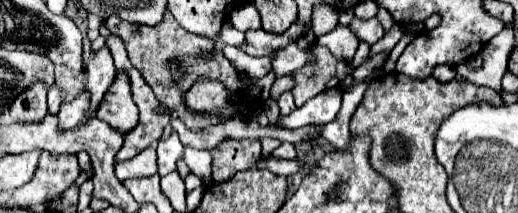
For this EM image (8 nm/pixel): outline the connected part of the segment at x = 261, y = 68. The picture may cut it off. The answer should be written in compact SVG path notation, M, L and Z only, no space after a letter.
M235 46L223 48L223 54L237 66L237 70L251 76L251 78L263 78L271 70L271 62L277 51L275 50L267 56L253 57L247 56L243 50L239 50Z

